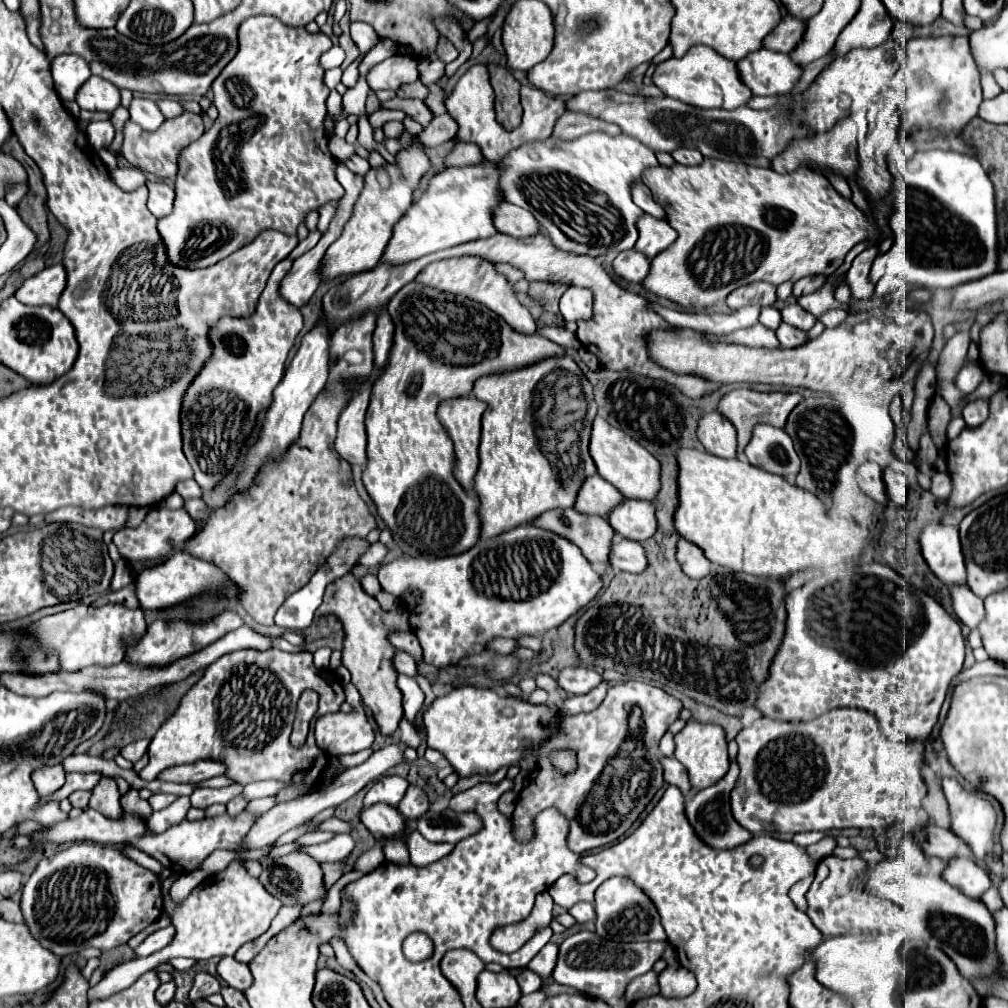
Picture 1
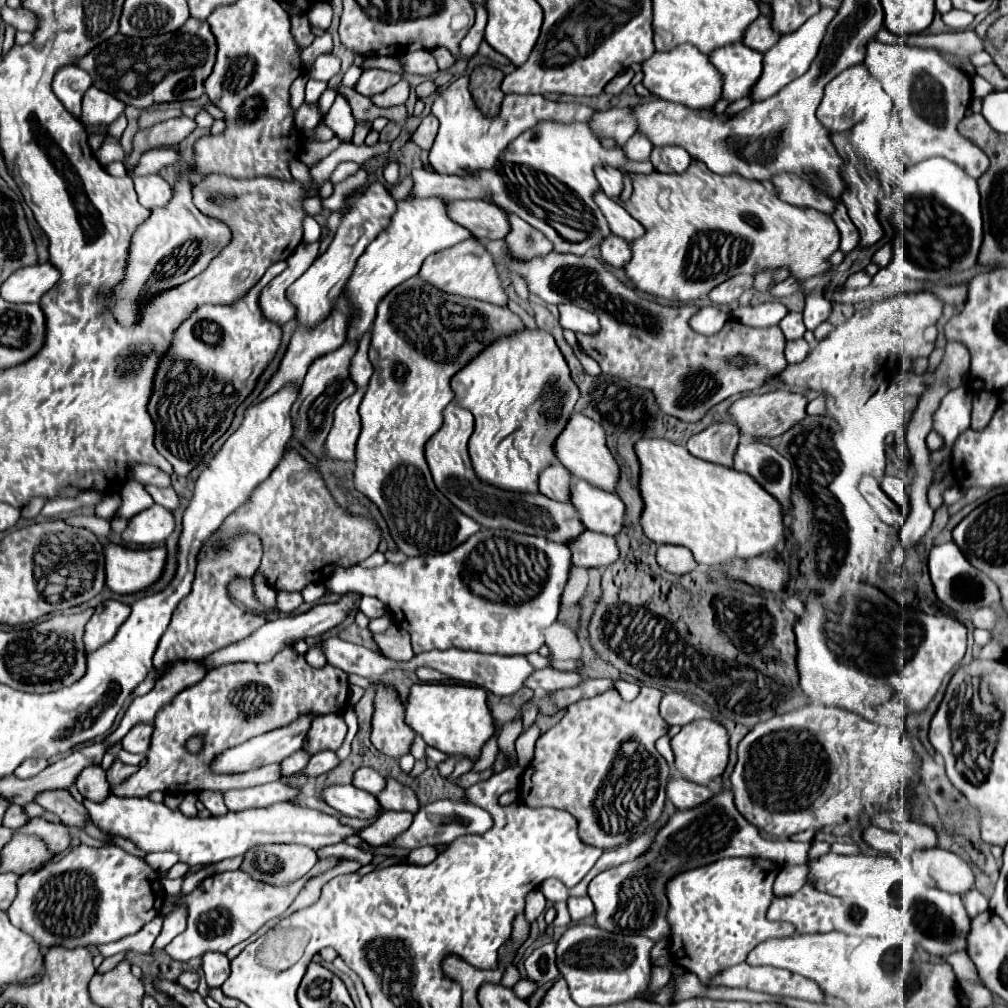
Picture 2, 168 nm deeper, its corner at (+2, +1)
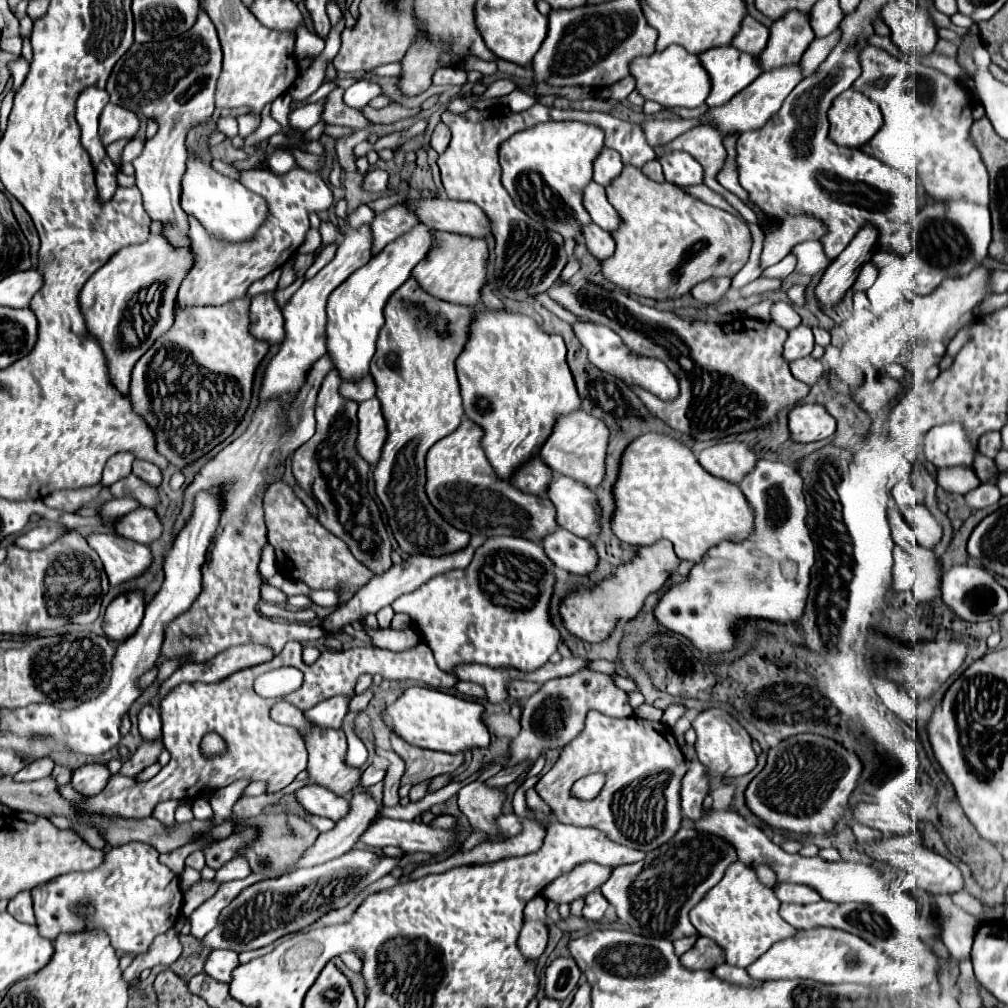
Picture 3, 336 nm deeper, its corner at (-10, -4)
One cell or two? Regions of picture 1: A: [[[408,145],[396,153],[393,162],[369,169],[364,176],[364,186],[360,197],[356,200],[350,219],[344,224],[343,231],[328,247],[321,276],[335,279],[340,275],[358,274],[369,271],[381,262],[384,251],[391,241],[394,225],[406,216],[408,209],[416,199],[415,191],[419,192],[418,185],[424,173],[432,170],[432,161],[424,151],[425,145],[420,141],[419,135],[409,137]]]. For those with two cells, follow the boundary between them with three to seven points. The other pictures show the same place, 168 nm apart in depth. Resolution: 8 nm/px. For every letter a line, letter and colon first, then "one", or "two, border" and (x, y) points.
A: one

